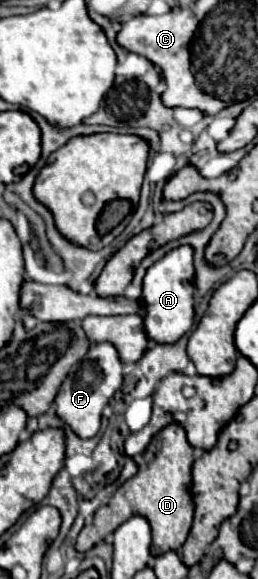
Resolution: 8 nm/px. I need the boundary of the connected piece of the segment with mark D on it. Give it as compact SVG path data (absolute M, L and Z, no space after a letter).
M169 423L163 431L159 431L153 441L149 443L147 451L143 453L143 463L139 465L137 475L127 479L115 493L113 497L95 511L93 523L85 525L77 537L75 549L79 553L89 551L97 543L105 541L109 533L113 533L115 527L125 523L131 515L143 515L151 529L153 529L153 545L151 553L163 555L171 549L179 549L193 523L193 499L189 495L191 487L191 475L189 469L193 465L193 447L189 445L185 437L185 429L179 423Z

